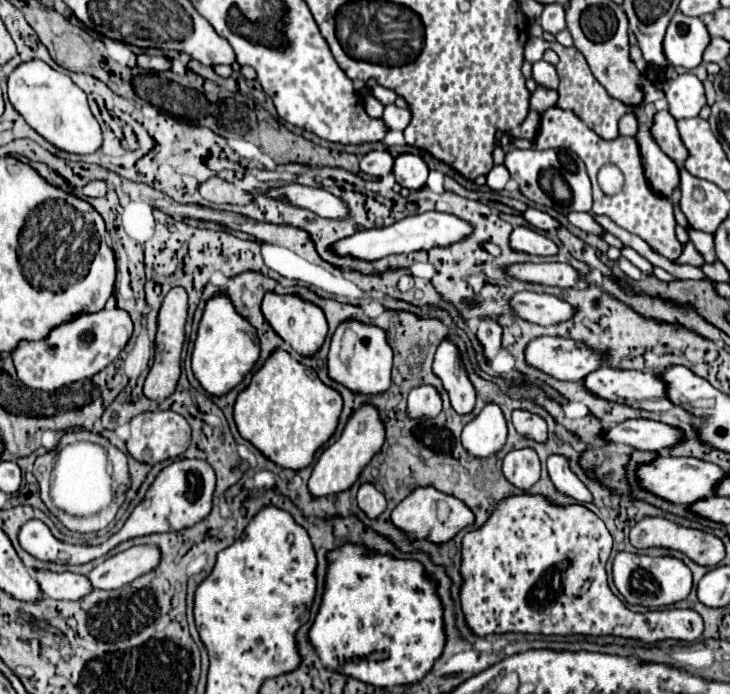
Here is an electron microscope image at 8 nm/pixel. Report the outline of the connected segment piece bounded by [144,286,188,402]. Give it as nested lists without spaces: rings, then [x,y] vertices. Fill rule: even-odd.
[[[176,286],[172,288],[162,302],[162,308],[158,312],[158,332],[156,332],[156,358],[154,366],[150,368],[146,382],[144,382],[144,396],[150,400],[164,400],[168,398],[178,384],[180,378],[180,352],[184,344],[184,324],[186,324],[186,312],[188,312],[188,294],[184,288]]]

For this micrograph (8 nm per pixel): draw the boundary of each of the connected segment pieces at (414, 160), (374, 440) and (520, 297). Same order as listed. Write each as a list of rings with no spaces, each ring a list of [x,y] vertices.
[[[400,154],[394,162],[394,178],[402,188],[420,190],[426,184],[428,166],[416,154]]]
[[[370,404],[362,406],[348,420],[342,436],[332,446],[328,446],[318,458],[312,476],[308,480],[308,490],[312,498],[322,498],[328,494],[338,494],[348,490],[358,480],[366,464],[374,458],[374,454],[382,448],[382,444],[384,444],[384,426],[380,422],[380,416],[376,414],[376,408]]]
[[[518,292],[510,298],[508,304],[518,318],[540,326],[564,322],[574,314],[574,308],[568,306],[568,302],[556,296],[536,294],[536,292]]]

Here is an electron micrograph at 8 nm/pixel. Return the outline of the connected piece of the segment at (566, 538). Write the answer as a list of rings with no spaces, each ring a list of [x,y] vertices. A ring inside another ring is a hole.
[[[518,494],[504,498],[496,506],[488,522],[474,532],[468,532],[462,538],[462,586],[460,586],[460,604],[468,628],[476,636],[488,634],[544,634],[544,636],[622,636],[634,638],[640,642],[662,642],[662,640],[682,640],[694,642],[702,636],[704,624],[700,614],[694,610],[666,608],[646,614],[630,612],[610,590],[606,578],[606,560],[612,552],[612,536],[606,530],[604,522],[592,514],[588,508],[572,504],[566,508],[552,506],[544,496]]]

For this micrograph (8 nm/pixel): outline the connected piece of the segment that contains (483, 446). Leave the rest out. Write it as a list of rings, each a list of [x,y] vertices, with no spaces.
[[[486,404],[484,410],[462,430],[462,446],[474,458],[490,458],[506,444],[506,420],[500,406]]]

